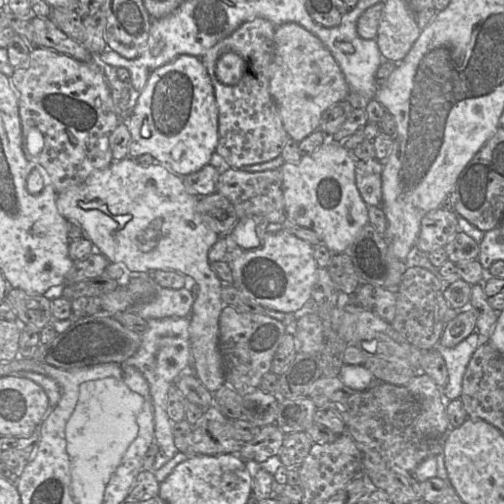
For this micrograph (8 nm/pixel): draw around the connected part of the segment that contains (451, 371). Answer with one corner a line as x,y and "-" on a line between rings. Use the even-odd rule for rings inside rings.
475,331
452,348
440,344
437,346
448,373
448,381
443,393
449,400
460,399
463,375
473,353
482,341
483,338

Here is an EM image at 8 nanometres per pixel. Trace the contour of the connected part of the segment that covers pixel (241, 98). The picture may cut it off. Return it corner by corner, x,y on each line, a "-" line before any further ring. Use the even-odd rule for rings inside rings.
255,18
240,25
200,58
214,88
219,113
218,142
215,151
230,168
242,169
275,159
280,156
289,138
270,94
274,31
275,26
271,22
264,18
-
226,53
238,54
245,63
244,73
235,85
221,83
215,74
217,60

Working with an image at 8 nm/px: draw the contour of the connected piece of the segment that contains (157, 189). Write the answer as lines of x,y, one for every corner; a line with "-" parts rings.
127,156
113,161
108,167
92,173
84,182
71,186
56,195
60,214
76,223
109,263
124,266
129,275
150,274
157,270
174,271
192,278
197,285
190,319
190,349
193,373
207,390
215,393
225,383
224,362
219,346
219,318
224,308
222,282
216,276
208,260
208,253
218,235
210,229
196,211
198,197
185,189
183,178
170,172
159,163
141,165

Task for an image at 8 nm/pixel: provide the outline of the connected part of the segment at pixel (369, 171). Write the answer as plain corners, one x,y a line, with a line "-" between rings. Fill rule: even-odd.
378,159
356,163
356,186
368,206
377,206
382,203
382,172
383,164

